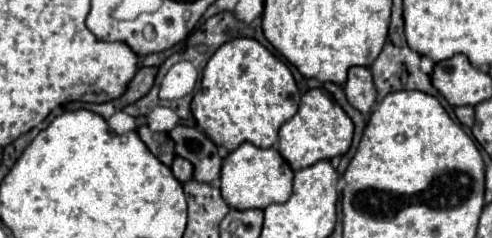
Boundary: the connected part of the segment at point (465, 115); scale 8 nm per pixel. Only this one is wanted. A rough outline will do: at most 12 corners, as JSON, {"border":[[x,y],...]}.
{"border":[[456,107],[454,113],[462,125],[472,127],[474,107]]}

